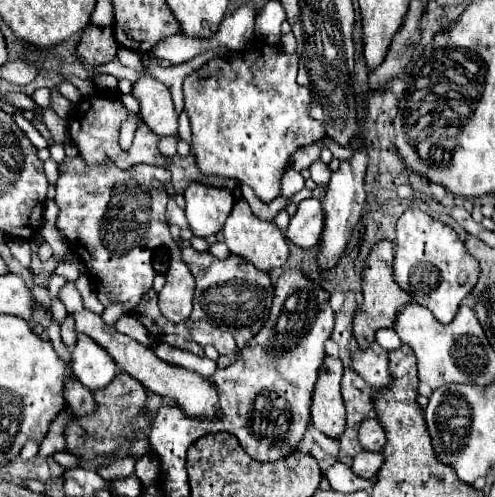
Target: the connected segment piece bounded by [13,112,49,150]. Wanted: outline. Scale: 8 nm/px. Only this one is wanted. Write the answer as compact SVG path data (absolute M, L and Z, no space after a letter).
M16 112L13 114L13 117L18 127L27 135L31 143L33 143L38 150L49 146L46 139L42 137L38 130L27 119L25 119L21 113Z

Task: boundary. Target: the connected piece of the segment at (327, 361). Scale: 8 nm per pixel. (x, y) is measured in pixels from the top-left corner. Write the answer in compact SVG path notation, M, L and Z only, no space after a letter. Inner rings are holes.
M325 357L311 397L311 421L327 437L337 439L345 427L345 407L339 393L343 365L339 359Z

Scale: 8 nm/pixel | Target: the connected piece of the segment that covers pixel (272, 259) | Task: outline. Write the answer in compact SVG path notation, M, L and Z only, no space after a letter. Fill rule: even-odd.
M243 197L233 205L233 211L223 227L223 237L233 255L251 261L261 271L271 271L275 267L285 265L289 255L289 241L283 235L283 231L275 225L275 221L261 221L259 217L255 217L255 213L249 209L249 203Z

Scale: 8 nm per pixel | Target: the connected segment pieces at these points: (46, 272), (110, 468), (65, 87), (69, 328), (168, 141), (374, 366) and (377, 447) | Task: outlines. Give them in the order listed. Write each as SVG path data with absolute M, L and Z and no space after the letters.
M33 259L31 261L31 273L35 275L35 283L41 285L41 287L47 287L47 279L51 273L55 273L55 267L57 263L53 259L49 259L47 263L41 263L39 259Z
M125 457L125 459L115 459L111 461L109 465L105 467L99 467L97 473L105 479L105 481L111 481L111 479L121 479L121 477L129 477L135 473L135 457Z
M63 81L63 83L59 85L59 93L61 93L65 99L69 99L71 103L77 103L77 101L81 99L79 89L77 89L73 83L69 83L69 81Z
M67 315L65 321L61 323L61 339L63 339L63 343L65 343L69 349L75 347L77 331L75 331L75 319L73 319L73 315Z
M167 135L167 137L163 137L163 139L159 141L159 151L161 151L163 155L167 155L167 157L173 157L175 151L177 151L177 141L179 141L177 135Z
M375 341L367 349L353 349L351 351L353 369L375 389L387 387L389 371L387 371L387 349L379 347Z
M373 417L373 419L365 419L361 425L359 425L359 443L363 445L365 451L381 451L383 443L385 443L385 435L383 435L383 429L379 427L379 421Z

